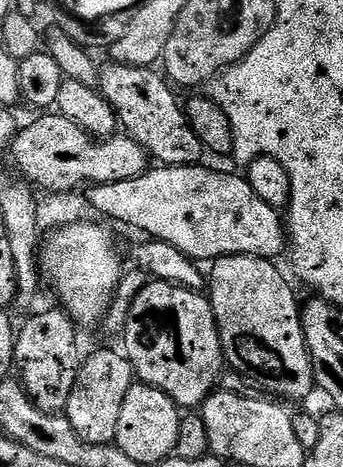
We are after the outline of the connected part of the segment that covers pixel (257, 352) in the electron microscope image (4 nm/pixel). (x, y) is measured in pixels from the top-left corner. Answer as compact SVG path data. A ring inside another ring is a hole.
M224 255L211 264L212 275L210 271L206 291L218 325L225 364L229 368L233 367L238 374L253 379L258 386L265 387L269 396L279 397L281 400L304 399L314 391L316 378L312 375L312 358L304 336L302 303L301 300L296 300L291 285L284 280L283 273L276 266L271 259L253 255Z

